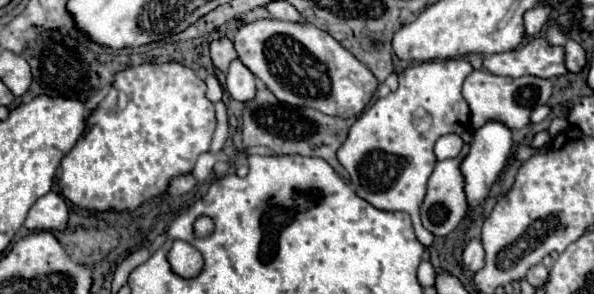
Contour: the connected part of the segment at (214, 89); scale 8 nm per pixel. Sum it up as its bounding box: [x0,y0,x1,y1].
[207,76,223,102]

